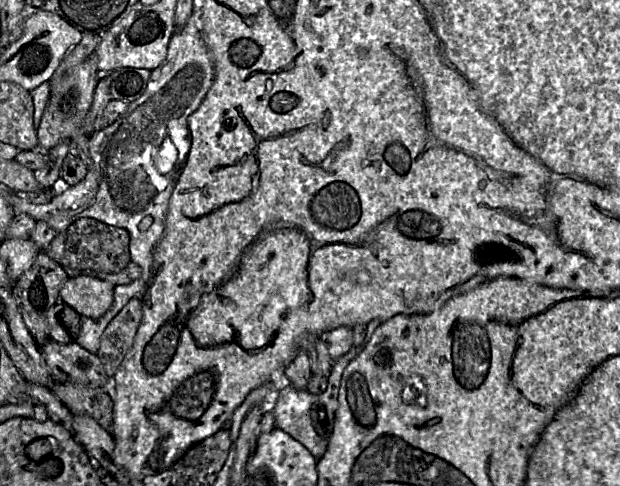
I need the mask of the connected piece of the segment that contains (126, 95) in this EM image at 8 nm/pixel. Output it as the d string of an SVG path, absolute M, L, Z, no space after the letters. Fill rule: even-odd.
M124 67L109 73L110 99L135 101L146 90L152 70Z

